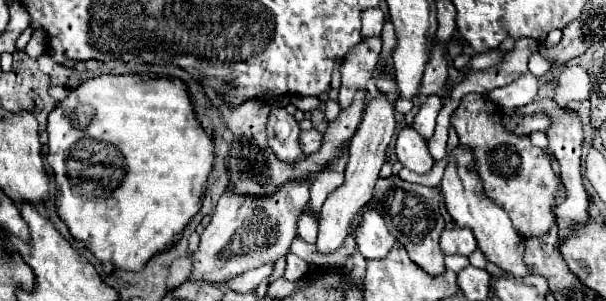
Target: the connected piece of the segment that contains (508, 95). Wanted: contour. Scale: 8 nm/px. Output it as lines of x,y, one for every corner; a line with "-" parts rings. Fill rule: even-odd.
528,71
527,75
519,77
515,83
489,93
489,99
503,109
515,109
531,103
537,97
538,89
539,79

